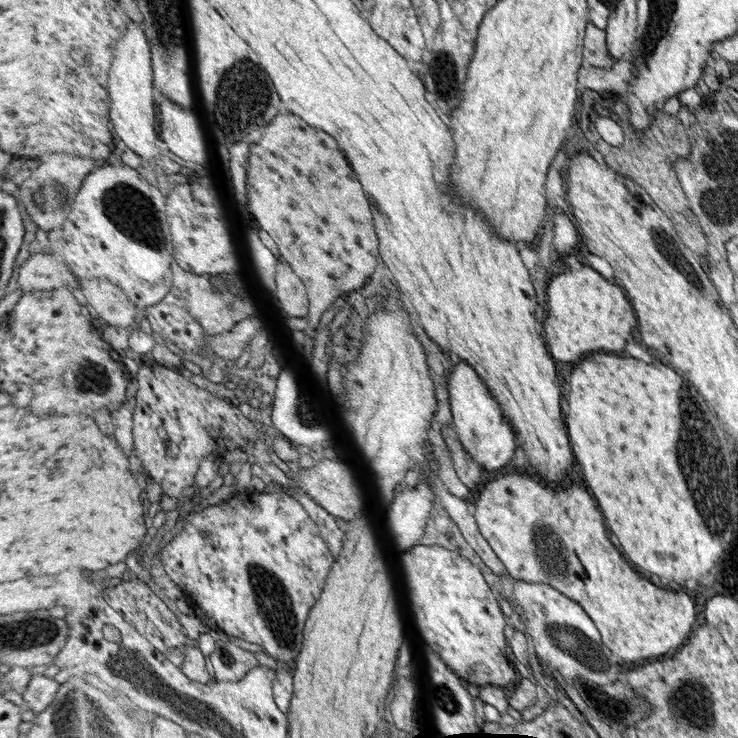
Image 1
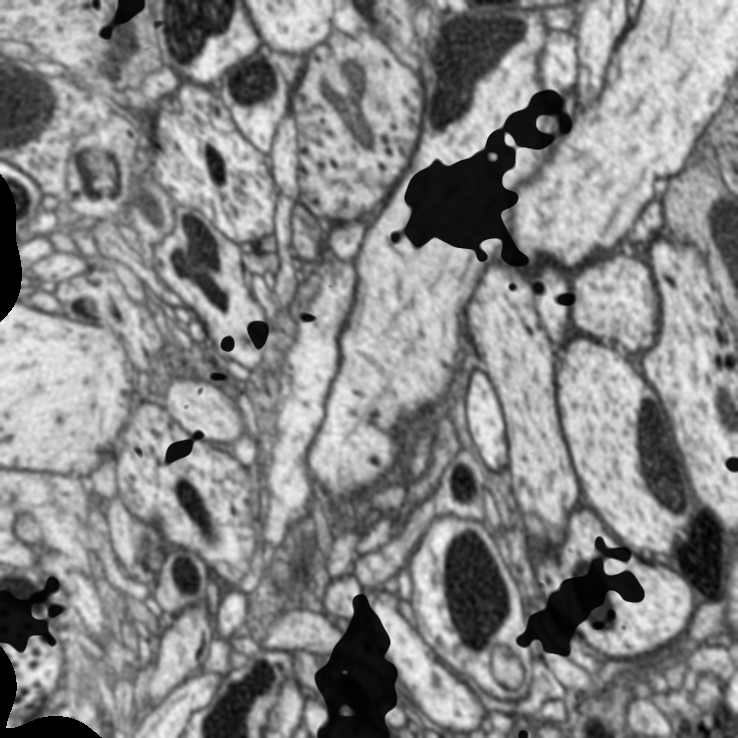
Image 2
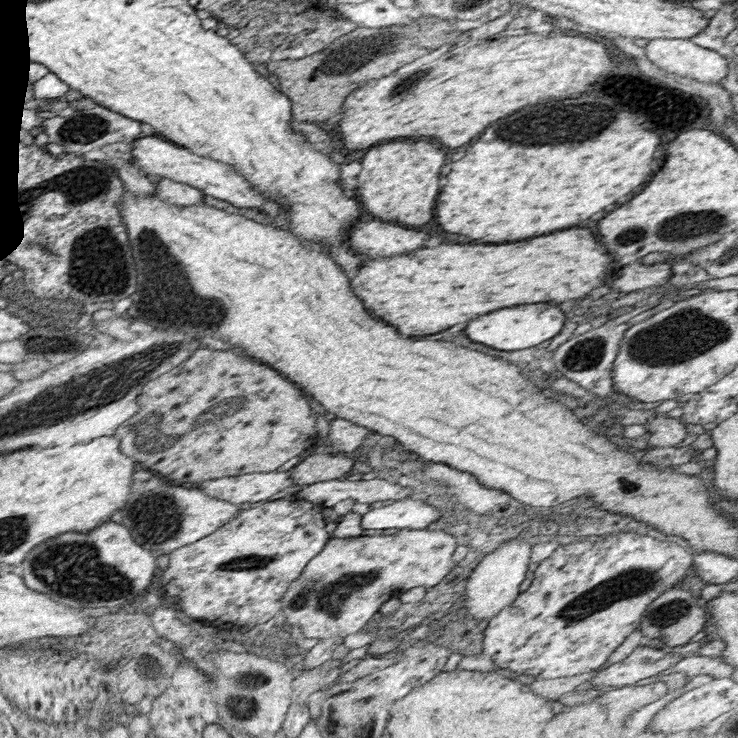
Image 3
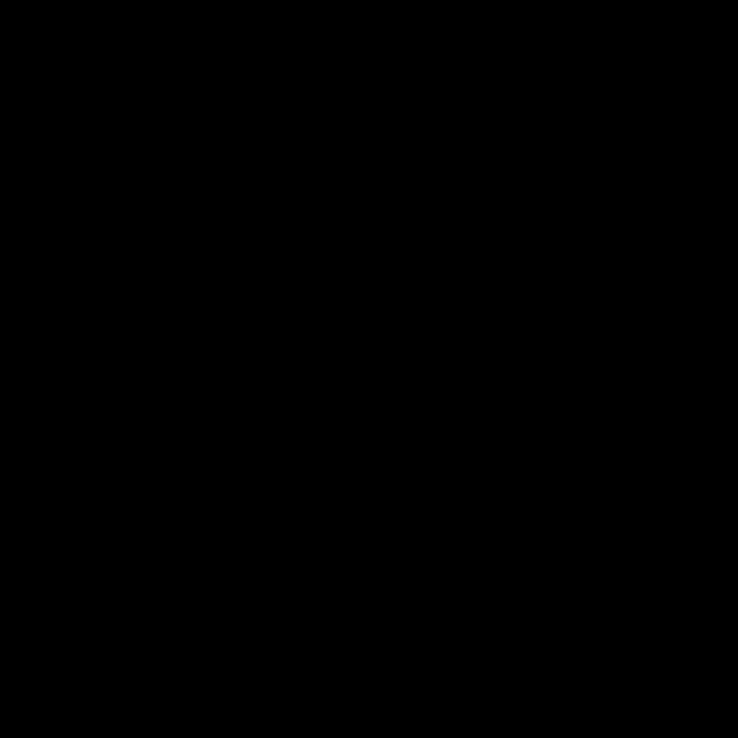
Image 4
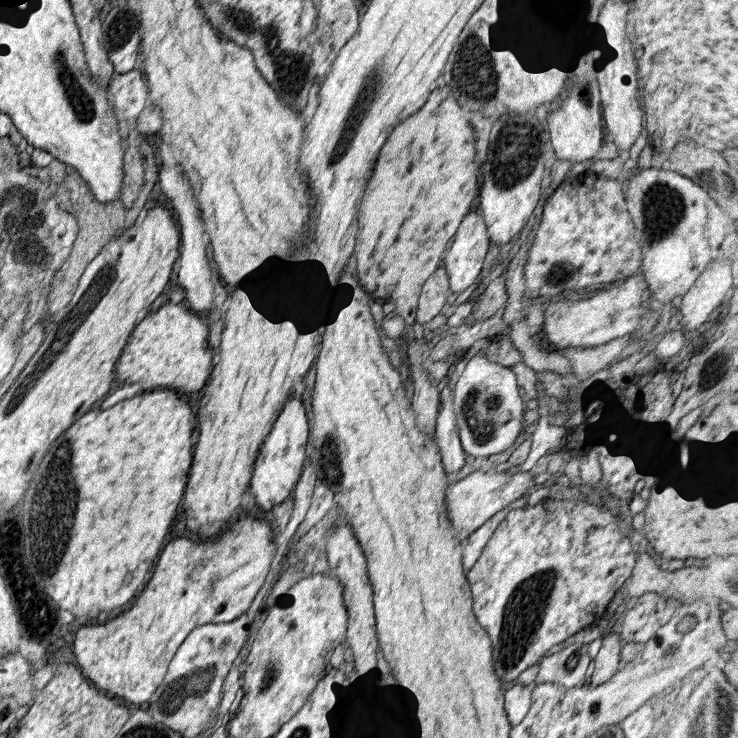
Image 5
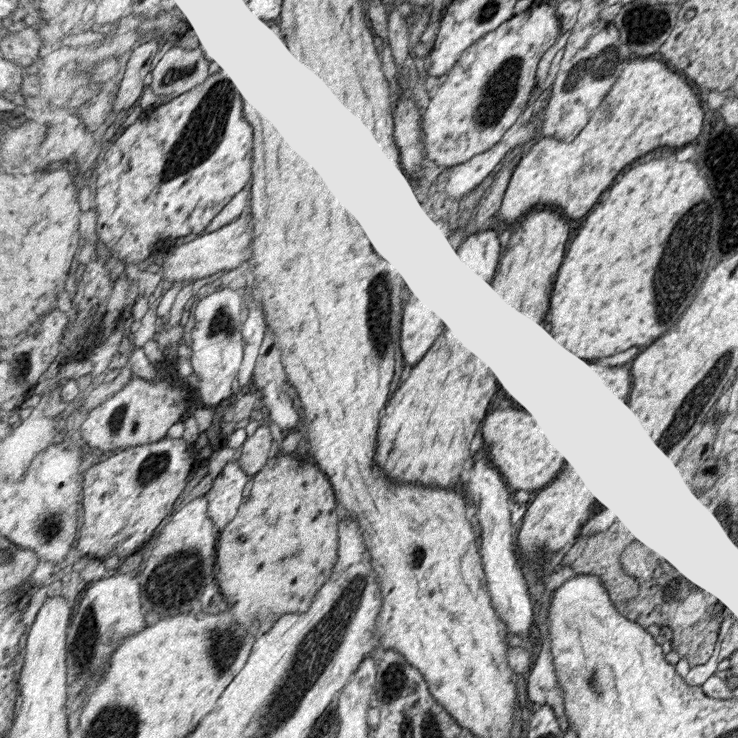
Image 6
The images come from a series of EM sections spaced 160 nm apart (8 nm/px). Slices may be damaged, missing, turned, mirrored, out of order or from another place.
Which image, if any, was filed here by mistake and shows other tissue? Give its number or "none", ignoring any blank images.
none

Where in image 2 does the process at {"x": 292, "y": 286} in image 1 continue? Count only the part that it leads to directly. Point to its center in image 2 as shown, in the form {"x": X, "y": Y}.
{"x": 308, "y": 235}

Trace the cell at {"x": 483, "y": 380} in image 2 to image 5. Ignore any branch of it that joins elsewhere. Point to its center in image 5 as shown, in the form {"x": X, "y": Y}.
{"x": 281, "y": 459}

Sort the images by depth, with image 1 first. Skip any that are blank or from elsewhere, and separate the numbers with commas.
1, 5, 6, 3, 2

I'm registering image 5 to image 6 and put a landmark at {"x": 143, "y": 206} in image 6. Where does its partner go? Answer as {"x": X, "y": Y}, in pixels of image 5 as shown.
{"x": 587, "y": 530}

